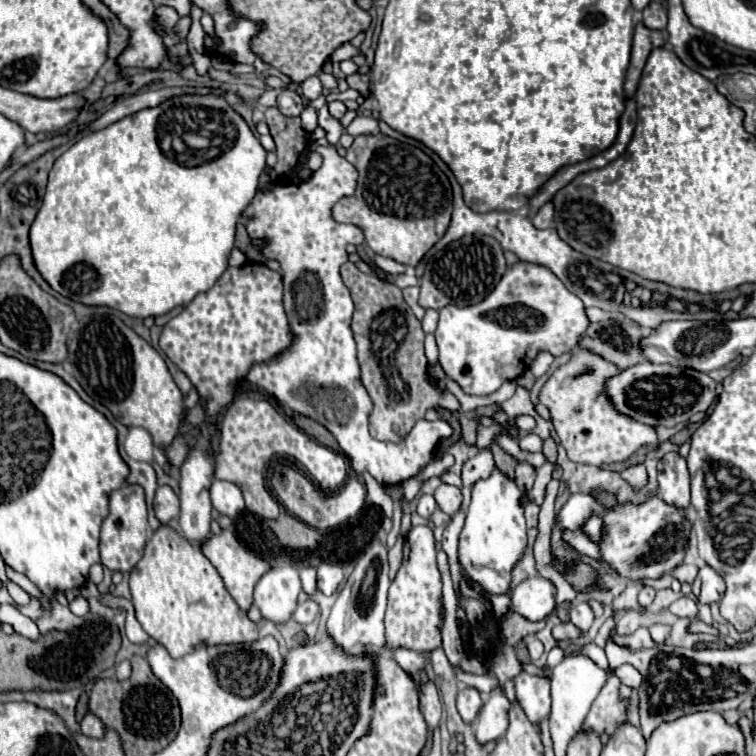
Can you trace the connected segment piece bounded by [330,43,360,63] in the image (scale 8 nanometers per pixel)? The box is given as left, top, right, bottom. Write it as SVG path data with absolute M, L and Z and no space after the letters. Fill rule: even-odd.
M344 43L344 45L340 45L334 53L332 53L332 61L334 63L340 63L340 61L344 61L344 59L352 59L354 55L360 55L360 49L356 49L356 47L352 47L350 43Z

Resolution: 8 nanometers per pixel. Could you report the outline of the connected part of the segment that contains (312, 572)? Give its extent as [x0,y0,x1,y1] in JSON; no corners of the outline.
[300,567,316,595]

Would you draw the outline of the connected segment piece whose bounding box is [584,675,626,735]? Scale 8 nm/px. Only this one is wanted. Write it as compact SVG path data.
M612 675L602 687L596 701L592 703L592 709L584 723L584 731L612 735L616 725L626 721L626 701L618 699L618 687L620 687L620 681L618 677Z

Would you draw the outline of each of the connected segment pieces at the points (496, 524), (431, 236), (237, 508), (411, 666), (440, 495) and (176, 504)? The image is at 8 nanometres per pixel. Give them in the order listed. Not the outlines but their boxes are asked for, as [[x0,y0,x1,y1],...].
[[458,469,526,593],[332,135,452,265],[210,479,244,519],[394,649,428,673],[434,483,462,517],[154,485,180,523]]

